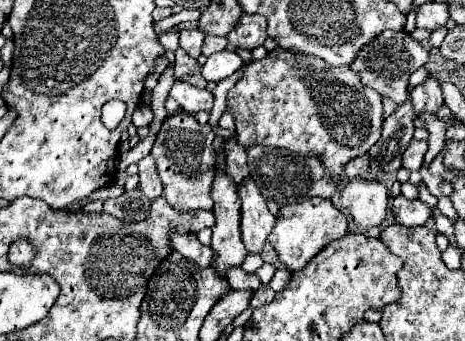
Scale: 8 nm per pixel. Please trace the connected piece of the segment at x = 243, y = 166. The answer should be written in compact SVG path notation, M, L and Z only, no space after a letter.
M227 141L225 147L227 147L227 175L231 175L231 179L239 187L249 177L247 153L237 141Z

